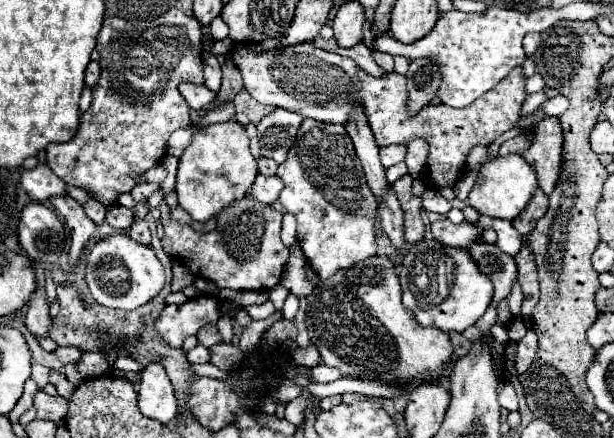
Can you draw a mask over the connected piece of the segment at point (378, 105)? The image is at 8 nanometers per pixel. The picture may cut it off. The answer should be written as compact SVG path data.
M300 43L282 51L260 55L240 47L234 51L234 63L242 73L244 87L260 103L338 125L346 125L348 115L356 107L362 107L380 147L388 147L392 143L408 145L410 141L422 137L428 143L426 181L436 189L452 187L460 175L464 175L466 157L472 147L490 147L500 135L514 129L522 117L520 109L528 97L526 77L522 67L518 67L512 69L510 75L504 77L494 89L490 89L490 93L484 93L468 107L454 109L448 105L426 105L416 115L408 115L404 75L386 73L386 77L370 77L370 73L358 67L352 59L322 51L312 43Z

